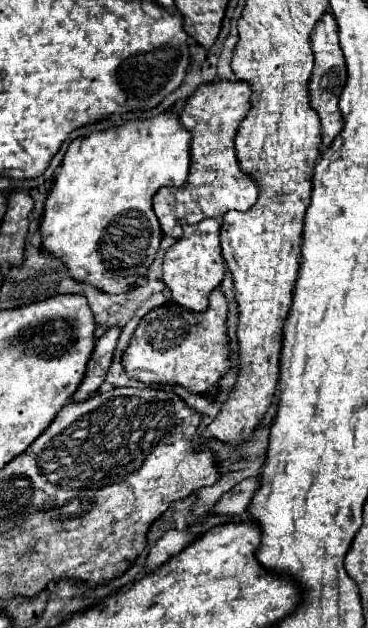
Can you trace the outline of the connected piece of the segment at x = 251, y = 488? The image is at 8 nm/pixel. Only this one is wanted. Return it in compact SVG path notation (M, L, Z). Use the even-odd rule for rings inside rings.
M259 476L245 478L243 482L235 484L227 494L221 496L221 500L215 504L213 512L217 512L217 514L231 514L231 516L245 514L249 504L251 504L251 498L259 490L259 486L261 486L261 478Z

